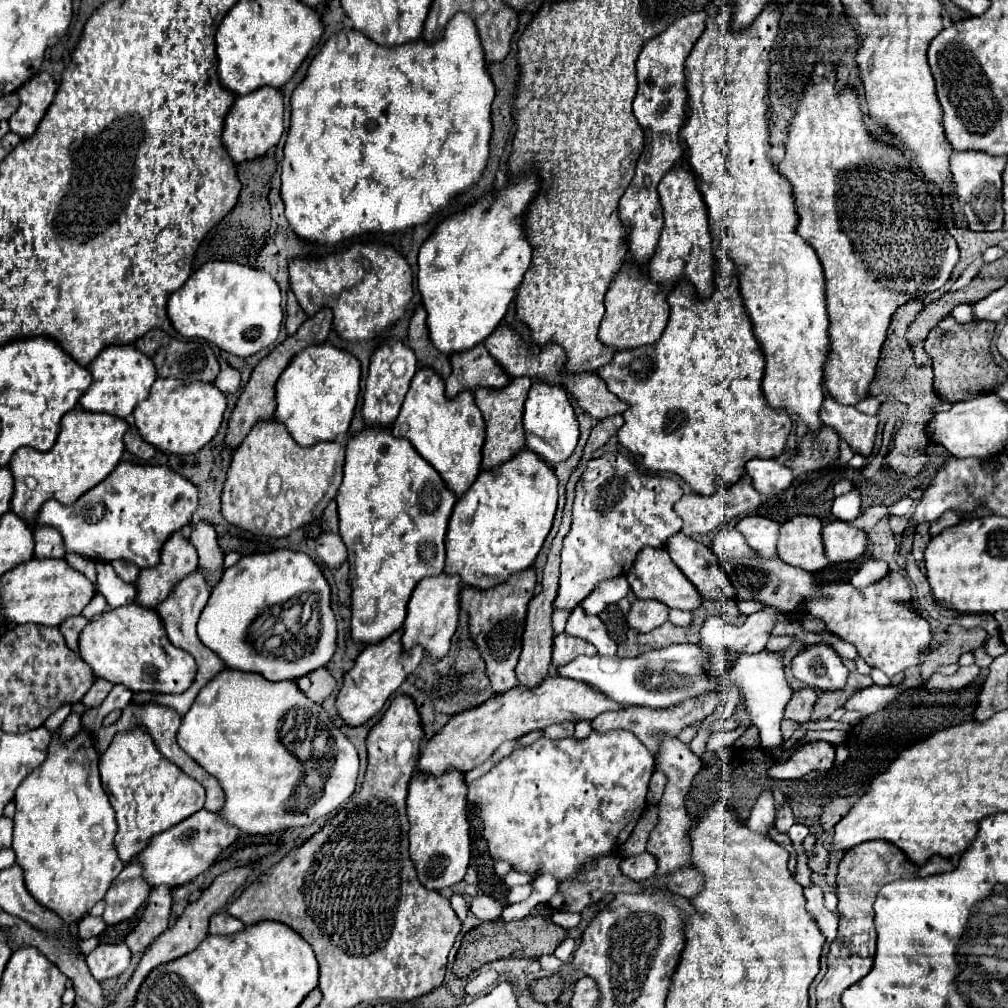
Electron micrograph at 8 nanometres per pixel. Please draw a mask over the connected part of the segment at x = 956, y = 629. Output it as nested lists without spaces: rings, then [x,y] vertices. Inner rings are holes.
[[[950,626],[948,640],[940,648],[928,652],[924,662],[920,664],[922,678],[930,678],[934,672],[938,672],[938,668],[958,662],[958,658],[964,652],[980,648],[984,644],[984,640],[986,640],[986,632],[982,628],[964,630],[962,626]]]

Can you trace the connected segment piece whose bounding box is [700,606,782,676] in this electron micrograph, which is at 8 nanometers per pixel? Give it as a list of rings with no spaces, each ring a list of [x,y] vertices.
[[[764,606],[760,612],[756,614],[750,614],[746,624],[742,626],[730,626],[726,624],[722,618],[708,618],[700,630],[702,634],[702,640],[700,644],[710,652],[710,672],[716,674],[716,676],[726,676],[728,670],[732,668],[734,664],[734,656],[730,656],[730,652],[746,652],[746,654],[754,654],[754,652],[760,652],[766,648],[766,642],[770,640],[772,636],[772,628],[776,626],[778,622],[778,616],[780,616],[780,608],[772,608],[772,606]]]

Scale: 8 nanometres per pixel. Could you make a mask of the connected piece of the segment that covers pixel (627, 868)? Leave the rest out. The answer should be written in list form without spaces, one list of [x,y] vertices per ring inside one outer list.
[[[644,852],[644,854],[638,854],[638,856],[630,856],[630,858],[620,862],[620,870],[630,880],[636,880],[636,882],[642,882],[642,880],[654,876],[656,868],[658,868],[658,860],[650,852]]]

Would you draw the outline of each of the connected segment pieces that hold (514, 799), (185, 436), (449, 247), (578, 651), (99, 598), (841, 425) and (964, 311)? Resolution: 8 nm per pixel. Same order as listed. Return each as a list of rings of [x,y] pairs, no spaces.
[[[628,730],[592,732],[588,738],[582,738],[582,740],[576,736],[568,736],[564,740],[548,740],[548,736],[542,736],[530,746],[516,748],[510,756],[506,756],[498,764],[494,764],[484,776],[470,782],[468,784],[468,806],[472,810],[476,810],[478,818],[482,820],[482,826],[484,826],[482,836],[488,842],[488,850],[494,860],[510,862],[516,872],[530,874],[532,878],[538,878],[542,874],[552,874],[558,882],[576,880],[576,876],[580,872],[584,872],[586,864],[592,864],[592,860],[600,860],[600,856],[614,854],[630,838],[636,822],[640,820],[640,816],[646,808],[646,796],[648,796],[648,786],[650,786],[652,774],[654,774],[654,758],[644,748],[644,744],[640,744],[640,740],[636,740],[636,736],[632,736],[632,732],[628,732]]]
[[[158,378],[150,396],[134,408],[132,416],[136,428],[148,444],[170,454],[194,454],[216,436],[224,410],[226,394],[210,382],[184,384],[176,378]]]
[[[522,176],[520,180],[508,182],[502,190],[498,190],[496,196],[488,196],[466,212],[454,214],[440,222],[434,234],[422,244],[418,254],[418,290],[428,312],[428,334],[438,352],[456,354],[482,344],[506,316],[522,276],[530,268],[532,248],[524,236],[522,216],[528,202],[538,192],[536,182],[536,176]]]
[[[558,634],[554,638],[554,652],[552,652],[552,666],[558,668],[560,664],[568,664],[574,660],[574,656],[594,656],[596,646],[582,640],[574,638],[568,634]]]
[[[96,594],[96,598],[84,608],[84,612],[82,612],[82,616],[84,618],[92,618],[92,616],[96,616],[96,614],[102,614],[104,610],[106,610],[106,606],[108,606],[108,602],[106,602],[106,598],[102,596],[102,594]]]
[[[828,396],[820,408],[820,420],[824,426],[834,428],[854,454],[872,454],[878,416],[862,414],[854,406],[842,406]]]
[[[961,304],[952,310],[951,315],[954,316],[957,322],[960,322],[960,324],[965,324],[966,322],[972,320],[972,311],[973,305]]]

